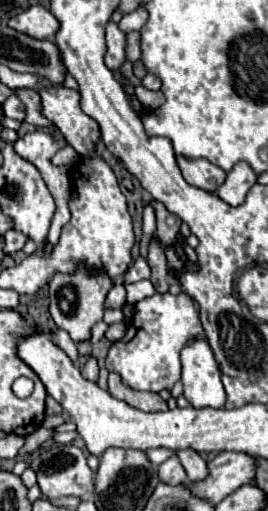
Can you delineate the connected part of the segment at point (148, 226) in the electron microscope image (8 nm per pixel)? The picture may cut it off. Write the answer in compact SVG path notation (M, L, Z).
M147 200L145 202L145 210L143 210L143 240L141 240L141 254L147 254L147 244L153 238L155 232L155 210L153 210L153 202Z

